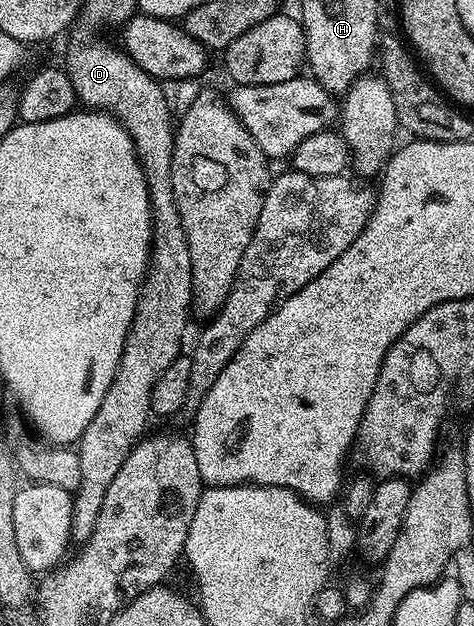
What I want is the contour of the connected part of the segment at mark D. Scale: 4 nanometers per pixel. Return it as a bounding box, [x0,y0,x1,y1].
[66,29,192,542]

